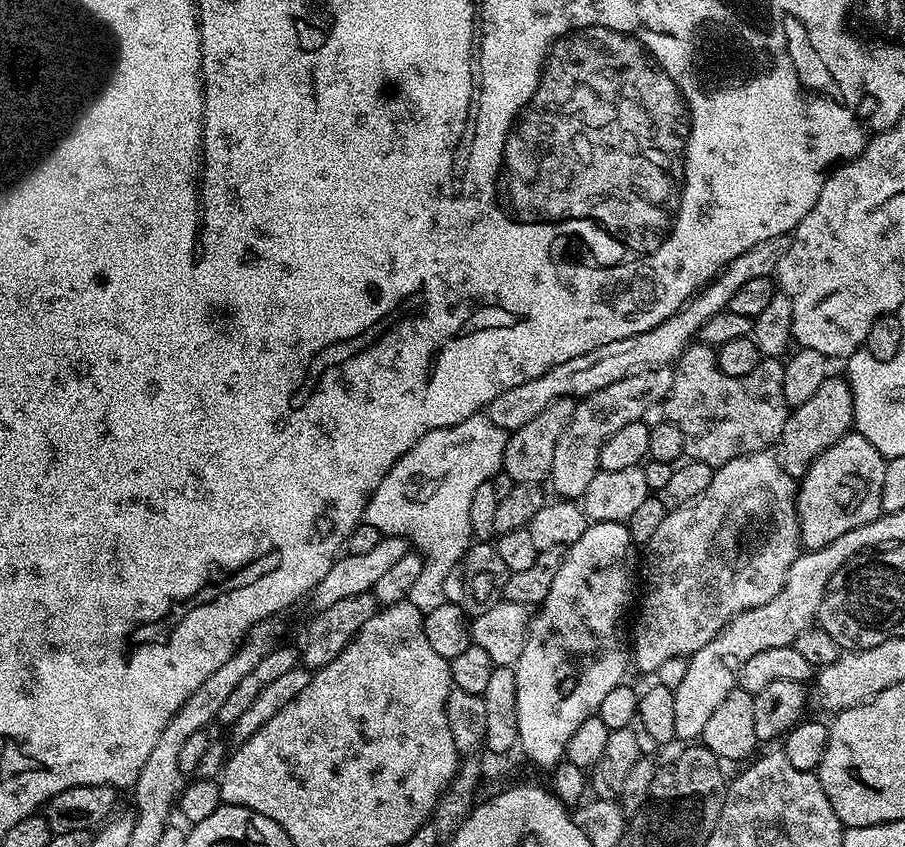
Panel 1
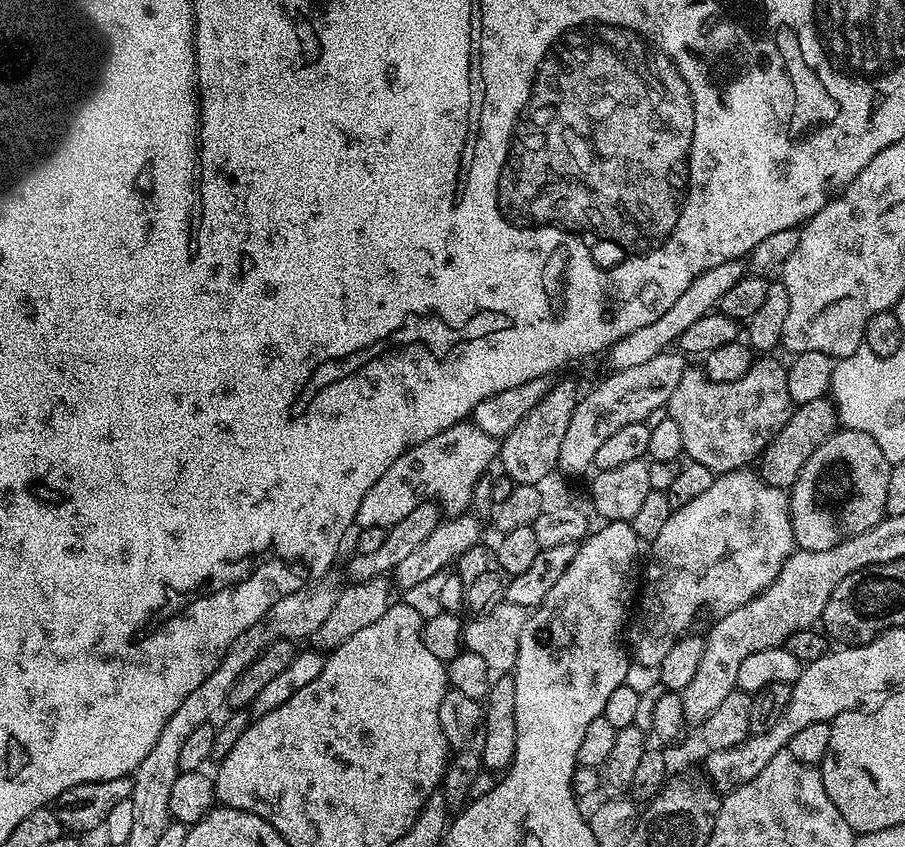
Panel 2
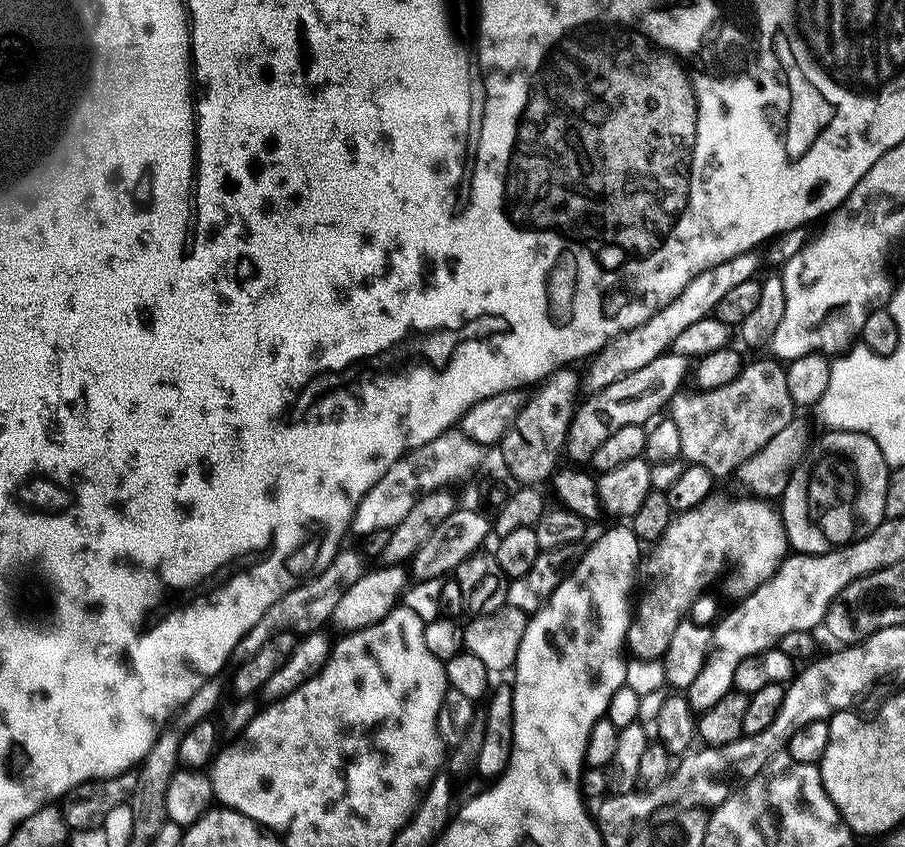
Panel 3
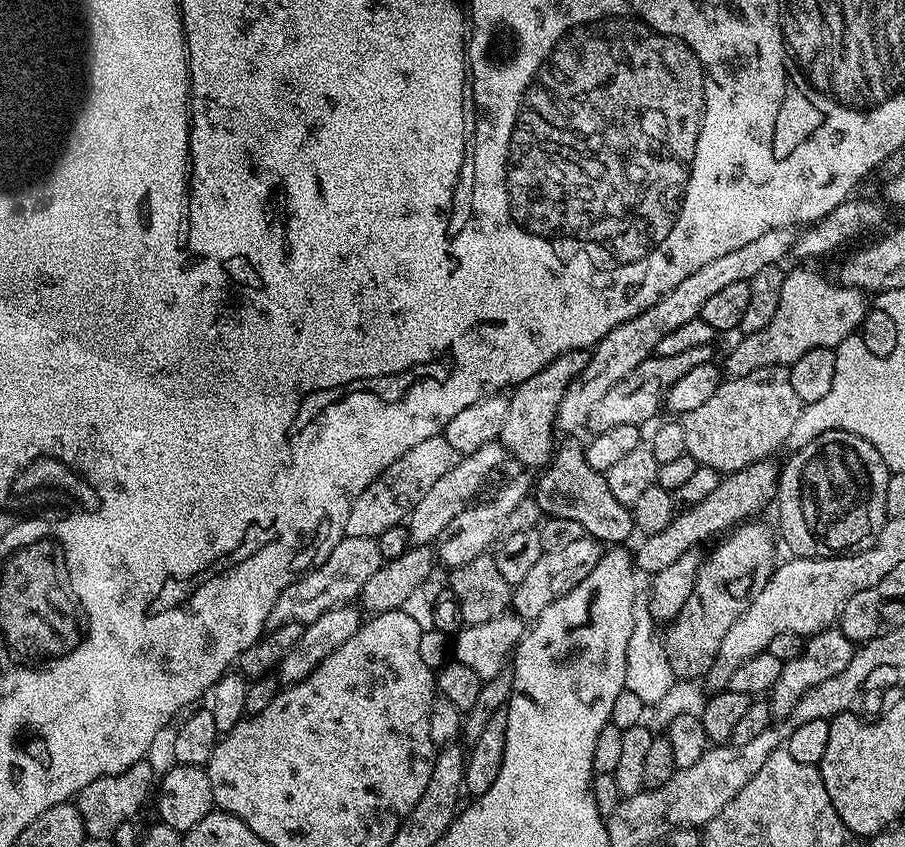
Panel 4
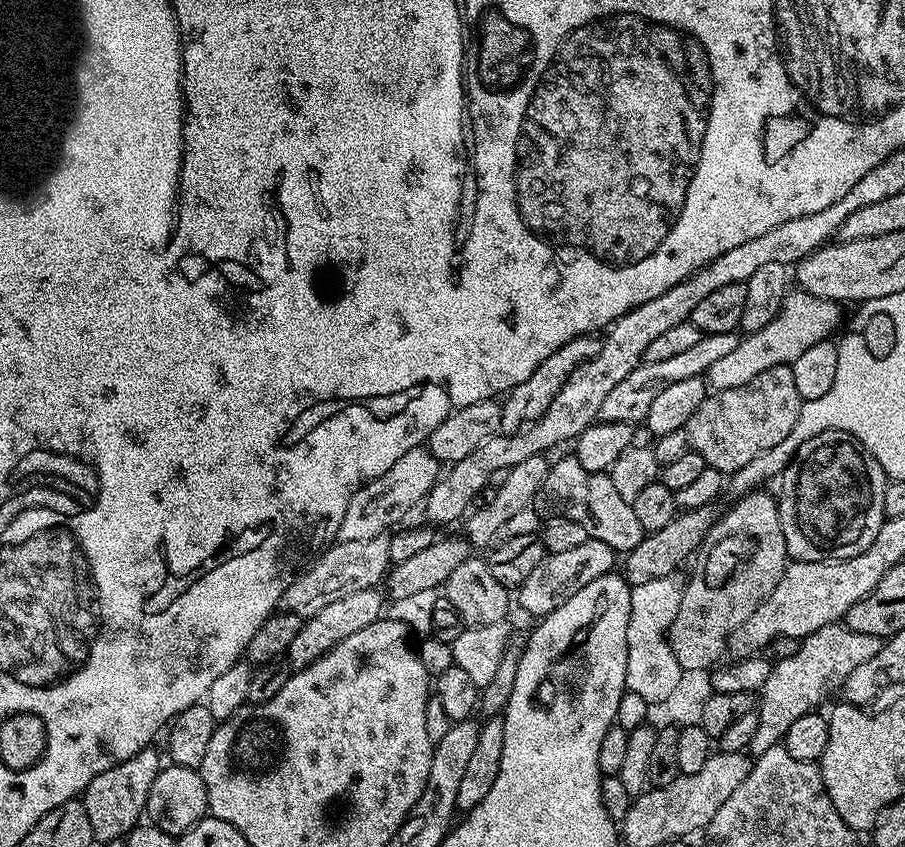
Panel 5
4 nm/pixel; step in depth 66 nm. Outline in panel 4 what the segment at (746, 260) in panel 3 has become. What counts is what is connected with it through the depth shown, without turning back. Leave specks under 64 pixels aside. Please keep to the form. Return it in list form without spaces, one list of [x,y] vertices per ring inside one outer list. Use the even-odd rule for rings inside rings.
[[[791,228],[766,230],[766,234],[752,237],[750,242],[746,242],[746,246],[738,246],[738,250],[730,250],[730,254],[722,254],[722,258],[714,258],[714,262],[706,262],[706,266],[694,270],[694,274],[678,282],[674,290],[670,290],[661,300],[654,302],[654,306],[614,326],[614,330],[610,330],[610,334],[606,334],[606,338],[602,338],[591,349],[592,357],[590,362],[586,362],[582,374],[578,374],[578,378],[574,378],[570,386],[566,386],[566,394],[562,394],[562,402],[558,404],[557,429],[564,434],[579,433],[581,431],[579,428],[583,429],[587,425],[594,405],[613,386],[618,386],[622,378],[638,370],[638,366],[642,366],[642,362],[659,349],[656,347],[667,336],[674,335],[679,328],[686,327],[691,320],[695,321],[700,315],[702,305],[725,286],[743,280],[750,281],[754,278],[754,274],[758,274],[758,270],[764,269],[765,266],[780,264],[783,256],[787,257],[791,253],[796,237],[797,233]]]

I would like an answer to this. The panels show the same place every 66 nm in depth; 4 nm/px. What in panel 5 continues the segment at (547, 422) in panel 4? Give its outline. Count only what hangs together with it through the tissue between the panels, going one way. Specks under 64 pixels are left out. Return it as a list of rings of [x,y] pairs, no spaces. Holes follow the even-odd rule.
[[[589,334],[558,346],[558,350],[554,350],[554,354],[550,354],[542,362],[542,366],[538,366],[538,370],[534,370],[534,374],[530,374],[530,378],[521,380],[518,386],[511,388],[503,397],[500,410],[500,432],[516,434],[519,433],[519,428],[527,429],[536,420],[542,418],[542,414],[546,414],[550,402],[554,402],[554,398],[562,390],[562,386],[570,378],[570,374],[574,374],[574,370],[580,364],[593,360],[598,354],[598,350],[602,350],[603,345],[604,341],[599,335]]]

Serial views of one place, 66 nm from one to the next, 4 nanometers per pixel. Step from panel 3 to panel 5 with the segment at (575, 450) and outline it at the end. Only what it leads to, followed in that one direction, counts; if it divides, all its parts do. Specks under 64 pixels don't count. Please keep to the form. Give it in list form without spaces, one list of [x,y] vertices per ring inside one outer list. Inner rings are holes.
[[[727,332],[726,334],[704,334],[696,339],[700,340],[694,341],[689,348],[684,348],[673,356],[664,356],[661,360],[649,359],[634,370],[630,370],[626,378],[622,378],[622,382],[618,382],[618,386],[614,386],[614,390],[606,394],[606,399],[602,401],[599,419],[603,422],[639,425],[646,420],[647,410],[662,390],[671,383],[681,382],[686,378],[703,377],[710,370],[710,366],[714,366],[714,362],[719,362],[725,354],[730,354],[730,350],[734,350],[738,336],[736,332]]]

